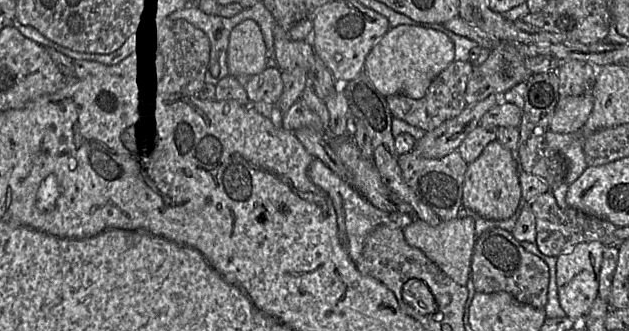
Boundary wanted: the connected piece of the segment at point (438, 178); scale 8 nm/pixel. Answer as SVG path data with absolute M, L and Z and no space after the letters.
M455 150L443 158L429 159L411 152L399 155L398 164L406 184L424 204L426 204L441 221L451 220L457 217L462 208L462 196L465 173L468 163L461 154Z

